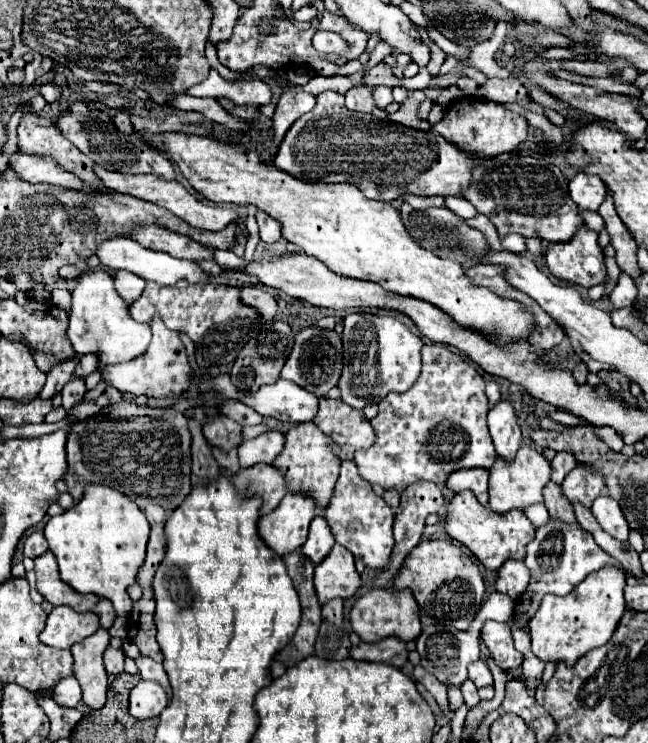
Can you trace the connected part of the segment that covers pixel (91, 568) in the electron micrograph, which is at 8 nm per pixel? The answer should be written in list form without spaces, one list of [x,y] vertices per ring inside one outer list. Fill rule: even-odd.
[[[97,484],[85,486],[83,498],[61,516],[51,516],[45,526],[45,538],[57,558],[61,580],[81,594],[91,592],[111,600],[117,616],[125,618],[133,605],[127,586],[135,582],[137,568],[145,560],[149,532],[151,526],[133,498]]]

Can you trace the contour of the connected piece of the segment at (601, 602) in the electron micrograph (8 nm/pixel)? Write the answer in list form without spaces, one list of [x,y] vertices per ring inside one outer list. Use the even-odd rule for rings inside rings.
[[[603,566],[577,584],[567,596],[545,594],[539,610],[529,620],[533,654],[545,662],[567,662],[573,666],[577,658],[589,650],[603,646],[611,638],[621,614],[625,612],[623,588],[625,572],[617,566]]]

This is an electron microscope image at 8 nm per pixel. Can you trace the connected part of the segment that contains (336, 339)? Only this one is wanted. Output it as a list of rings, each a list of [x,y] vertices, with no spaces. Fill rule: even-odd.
[[[305,326],[295,334],[295,344],[281,370],[281,378],[297,382],[315,396],[325,396],[333,386],[337,386],[341,370],[343,370],[341,336],[335,330],[327,330],[321,326]]]

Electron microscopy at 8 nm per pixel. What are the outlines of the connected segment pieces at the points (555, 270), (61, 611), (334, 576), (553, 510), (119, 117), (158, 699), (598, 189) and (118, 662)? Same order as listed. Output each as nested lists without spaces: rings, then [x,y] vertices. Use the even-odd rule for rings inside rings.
[[[587,226],[577,228],[569,242],[551,242],[545,260],[553,276],[585,288],[603,282],[607,276],[597,232]]]
[[[69,606],[53,608],[47,626],[41,632],[41,642],[51,648],[71,648],[73,644],[85,640],[99,628],[99,618],[95,612],[75,612]]]
[[[335,544],[323,562],[315,566],[315,592],[321,604],[333,598],[349,598],[361,586],[361,578],[355,570],[353,554]]]
[[[549,482],[543,490],[543,502],[551,514],[551,518],[561,518],[565,522],[575,522],[575,514],[573,514],[573,506],[569,504],[569,500],[561,494],[561,486],[557,486],[555,482]]]
[[[127,108],[117,110],[117,114],[113,116],[113,122],[115,122],[115,126],[117,126],[121,132],[131,132],[131,130],[133,130],[131,114],[129,114],[129,110],[127,110]]]
[[[139,680],[139,684],[131,690],[129,712],[135,718],[155,718],[167,704],[167,692],[157,682]]]
[[[579,172],[569,182],[569,196],[581,210],[597,210],[607,194],[607,186],[599,176],[589,176],[587,172]]]
[[[107,648],[105,654],[103,654],[103,660],[105,660],[105,670],[107,674],[121,674],[123,672],[123,660],[125,660],[125,654],[123,650],[117,650],[117,648]]]

